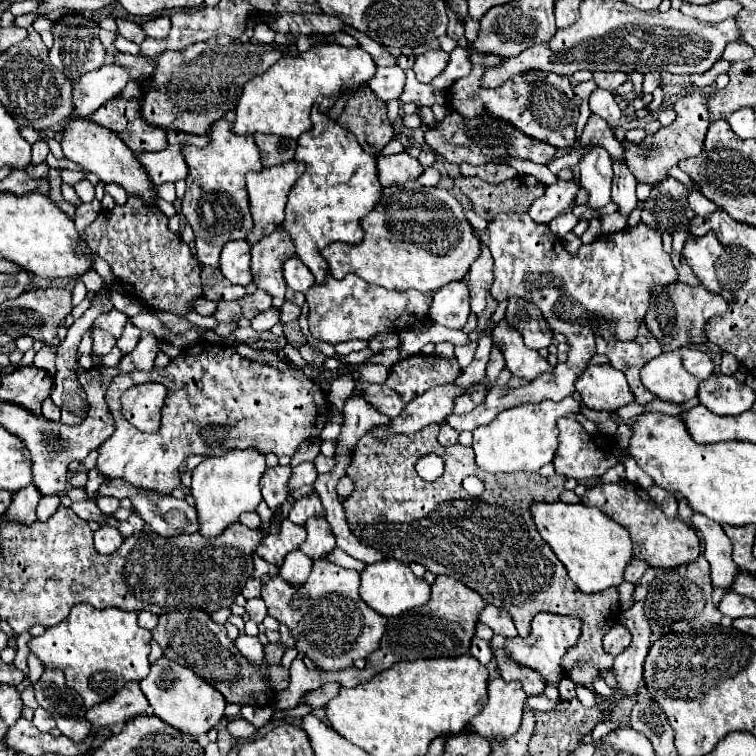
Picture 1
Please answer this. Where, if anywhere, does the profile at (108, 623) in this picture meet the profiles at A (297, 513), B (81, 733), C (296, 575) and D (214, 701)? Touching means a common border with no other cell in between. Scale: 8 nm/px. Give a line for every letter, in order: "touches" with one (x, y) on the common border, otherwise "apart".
A: apart
B: touches (68, 685)
C: apart
D: touches (147, 674)

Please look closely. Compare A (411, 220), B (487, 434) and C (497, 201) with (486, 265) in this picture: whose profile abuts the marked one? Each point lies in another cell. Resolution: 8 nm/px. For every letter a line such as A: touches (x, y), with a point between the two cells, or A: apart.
A: touches (475, 260)
B: apart
C: apart

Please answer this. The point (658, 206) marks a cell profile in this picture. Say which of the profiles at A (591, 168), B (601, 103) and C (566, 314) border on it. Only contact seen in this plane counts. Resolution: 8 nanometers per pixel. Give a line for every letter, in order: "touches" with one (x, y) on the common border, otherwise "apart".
A: apart
B: apart
C: touches (651, 227)

